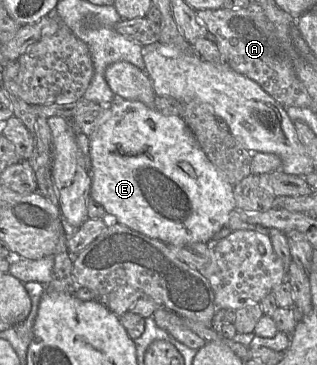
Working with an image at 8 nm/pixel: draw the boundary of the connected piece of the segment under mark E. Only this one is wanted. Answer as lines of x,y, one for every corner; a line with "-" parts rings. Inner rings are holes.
123,98
115,99
110,105
107,105
106,118
101,122
90,138
90,158
92,163
92,185
90,197
100,203
107,214
116,218
116,223
125,225
137,232
140,232
150,238
159,239
167,245
180,245
187,243
208,243
213,236
226,226
230,213
236,209
234,198
234,186
231,185
221,174
221,172
208,159
201,148
192,131
186,122
180,116
164,115
155,108
150,108
144,103
136,100
127,100
-
181,162
188,162
193,168
193,174
187,174
180,166

